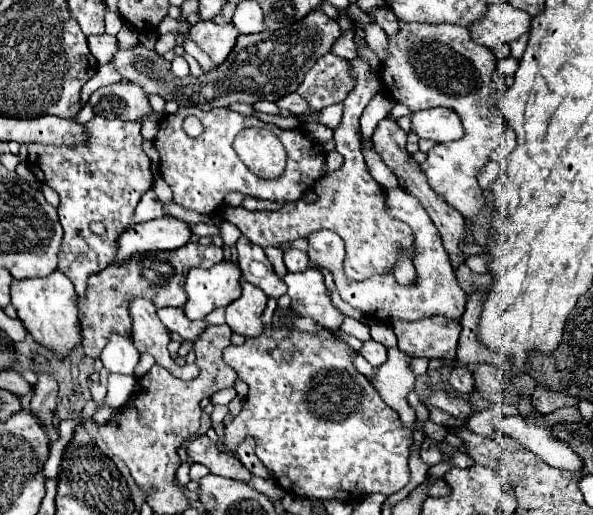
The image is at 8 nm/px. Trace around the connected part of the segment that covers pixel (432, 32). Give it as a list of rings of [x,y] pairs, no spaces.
[[[398,21],[398,27],[398,33],[388,39],[382,81],[392,99],[406,105],[410,111],[450,107],[460,115],[464,123],[464,137],[436,144],[428,151],[422,171],[432,191],[450,207],[460,211],[464,219],[480,217],[486,207],[486,199],[476,177],[490,161],[490,155],[502,145],[502,131],[508,125],[498,107],[500,97],[506,91],[504,79],[498,77],[498,61],[488,47],[472,41],[468,27],[454,23],[432,25],[408,21]]]

